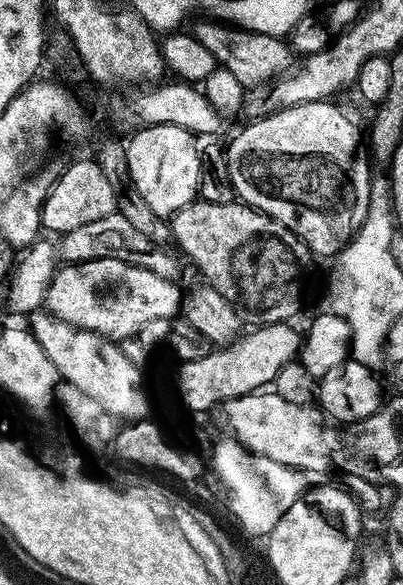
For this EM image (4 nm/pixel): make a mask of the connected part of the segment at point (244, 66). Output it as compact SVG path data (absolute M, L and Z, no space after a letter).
M209 16L199 17L198 20L199 22L192 27L194 38L200 40L200 44L208 48L208 52L212 52L215 63L221 69L232 72L232 76L240 80L242 87L261 87L267 80L273 80L291 69L292 51L281 37L261 34L255 30L243 30L240 26L227 24Z

